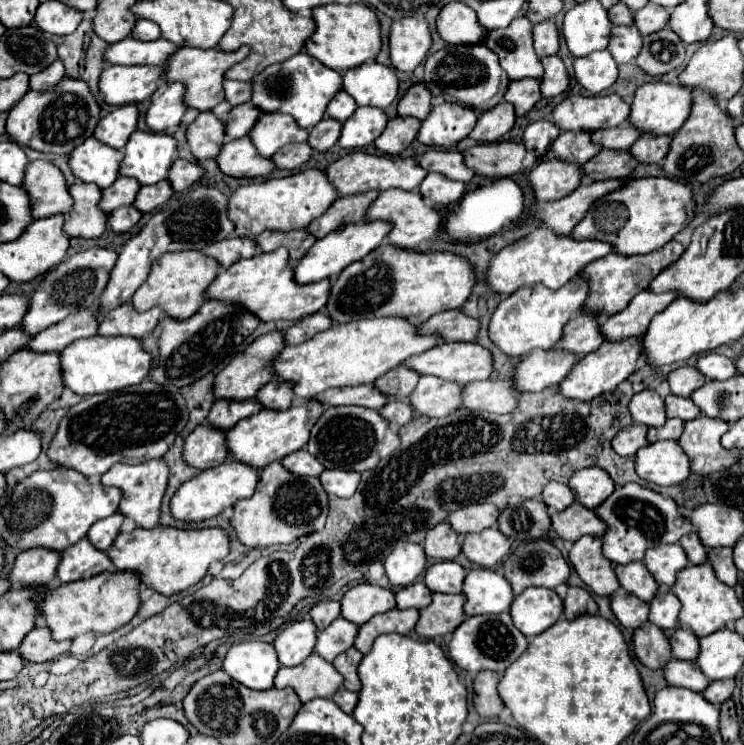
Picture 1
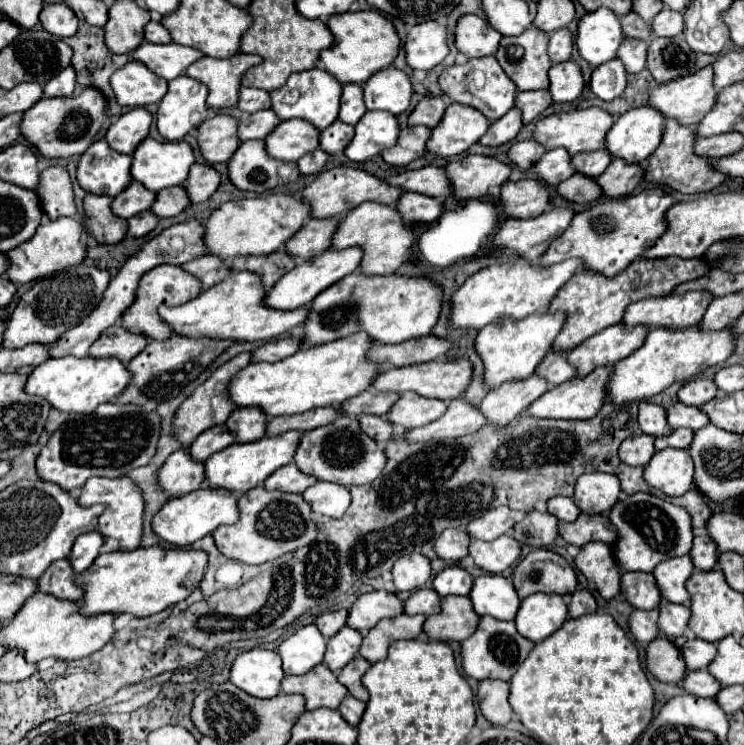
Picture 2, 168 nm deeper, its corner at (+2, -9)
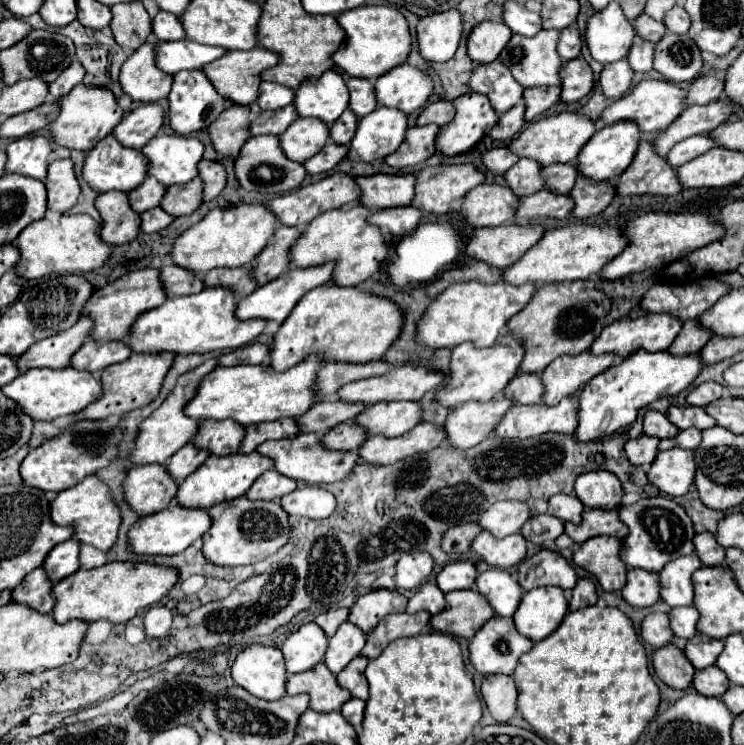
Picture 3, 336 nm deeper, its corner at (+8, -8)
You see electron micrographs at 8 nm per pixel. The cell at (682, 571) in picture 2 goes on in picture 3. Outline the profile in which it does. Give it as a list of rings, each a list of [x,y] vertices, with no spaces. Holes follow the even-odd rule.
[[[696,554],[676,558],[668,562],[660,572],[660,596],[668,606],[690,606],[694,592],[692,592],[692,582],[690,576],[694,570],[698,570],[702,564]]]

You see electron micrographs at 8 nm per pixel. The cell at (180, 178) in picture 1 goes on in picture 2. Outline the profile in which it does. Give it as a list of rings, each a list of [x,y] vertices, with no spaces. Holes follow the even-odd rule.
[[[194,163],[190,167],[190,175],[184,183],[192,203],[202,203],[210,199],[210,195],[218,189],[218,185],[220,185],[220,173],[212,165],[202,163]]]

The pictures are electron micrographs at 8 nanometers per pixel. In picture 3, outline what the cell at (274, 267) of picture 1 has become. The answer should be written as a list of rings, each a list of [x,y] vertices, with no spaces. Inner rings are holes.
[[[212,286],[204,288],[198,294],[168,298],[162,306],[144,312],[132,326],[132,336],[128,346],[134,352],[174,352],[174,354],[192,354],[192,352],[212,352],[224,348],[242,348],[254,342],[266,320],[238,320],[236,318],[236,298],[232,288]]]

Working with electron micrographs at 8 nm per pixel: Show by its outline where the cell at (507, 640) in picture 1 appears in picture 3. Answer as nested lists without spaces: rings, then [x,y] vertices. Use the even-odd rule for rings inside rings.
[[[490,618],[470,640],[470,662],[480,674],[512,674],[532,640],[520,636],[510,618]]]

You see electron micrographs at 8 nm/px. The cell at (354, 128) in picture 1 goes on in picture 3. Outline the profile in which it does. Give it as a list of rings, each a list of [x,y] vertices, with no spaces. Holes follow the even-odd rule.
[[[378,106],[358,120],[356,134],[348,144],[348,158],[372,162],[388,156],[402,144],[406,128],[408,120],[404,112]]]

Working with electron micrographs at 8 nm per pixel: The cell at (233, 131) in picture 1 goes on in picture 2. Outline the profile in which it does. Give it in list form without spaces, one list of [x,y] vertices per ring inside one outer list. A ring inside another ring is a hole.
[[[268,109],[268,111],[256,111],[248,119],[240,121],[238,137],[240,137],[240,141],[266,139],[278,127],[278,123],[280,123],[278,115],[272,109]]]

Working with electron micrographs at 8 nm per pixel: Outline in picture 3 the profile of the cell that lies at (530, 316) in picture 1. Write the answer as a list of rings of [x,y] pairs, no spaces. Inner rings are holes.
[[[510,332],[500,334],[496,344],[492,344],[490,348],[476,348],[472,342],[458,344],[452,350],[448,384],[446,384],[446,388],[438,390],[436,400],[444,406],[450,406],[450,408],[460,406],[470,400],[478,400],[478,402],[492,400],[496,394],[504,392],[508,382],[518,374],[522,358],[524,358],[524,346]]]

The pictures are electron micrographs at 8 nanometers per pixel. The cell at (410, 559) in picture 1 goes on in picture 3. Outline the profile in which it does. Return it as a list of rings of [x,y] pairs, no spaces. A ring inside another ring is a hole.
[[[406,552],[400,556],[396,564],[396,588],[412,590],[418,588],[422,580],[426,580],[432,572],[434,560],[428,552]]]

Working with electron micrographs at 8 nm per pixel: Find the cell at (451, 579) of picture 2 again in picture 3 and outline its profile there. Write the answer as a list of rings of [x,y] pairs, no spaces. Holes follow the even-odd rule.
[[[450,562],[438,572],[436,584],[442,592],[468,590],[468,588],[474,588],[476,576],[478,576],[478,572],[472,562]]]

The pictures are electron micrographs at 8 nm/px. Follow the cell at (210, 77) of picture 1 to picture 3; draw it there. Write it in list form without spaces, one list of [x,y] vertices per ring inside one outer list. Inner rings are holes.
[[[252,48],[252,50],[246,50],[246,52],[226,52],[228,56],[222,56],[206,66],[202,66],[202,72],[208,76],[208,80],[212,82],[212,86],[216,88],[216,92],[234,102],[234,104],[242,104],[242,106],[248,106],[256,100],[258,96],[258,84],[260,84],[260,72],[266,70],[266,68],[272,68],[276,62],[278,62],[278,56],[274,52],[268,52],[264,48]]]

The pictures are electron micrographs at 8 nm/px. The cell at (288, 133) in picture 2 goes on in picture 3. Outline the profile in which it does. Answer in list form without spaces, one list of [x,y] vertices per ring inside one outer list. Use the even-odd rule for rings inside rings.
[[[298,118],[278,136],[284,154],[294,162],[304,162],[328,140],[328,126],[316,118]]]

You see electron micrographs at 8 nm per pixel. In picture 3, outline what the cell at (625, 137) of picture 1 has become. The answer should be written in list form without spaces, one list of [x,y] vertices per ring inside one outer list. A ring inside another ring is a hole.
[[[550,164],[544,168],[546,188],[558,194],[566,194],[574,188],[574,180],[580,176],[576,164]]]

